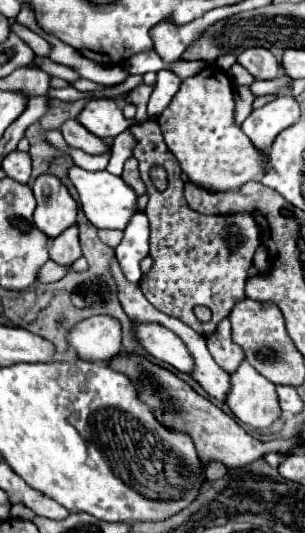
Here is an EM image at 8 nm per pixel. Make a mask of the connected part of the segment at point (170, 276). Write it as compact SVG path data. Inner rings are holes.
M156 121L132 125L130 133L136 139L134 157L140 163L140 175L148 189L146 215L150 219L150 257L152 269L140 279L144 297L162 313L180 319L194 331L210 335L218 321L228 317L236 301L244 299L246 273L252 267L252 255L260 245L260 229L252 215L202 215L188 207L184 199L184 183L180 179L180 165L168 151L162 139L162 131ZM162 165L168 173L168 189L156 191L150 181L150 167ZM206 305L212 311L212 319L202 323L194 317L194 307Z

